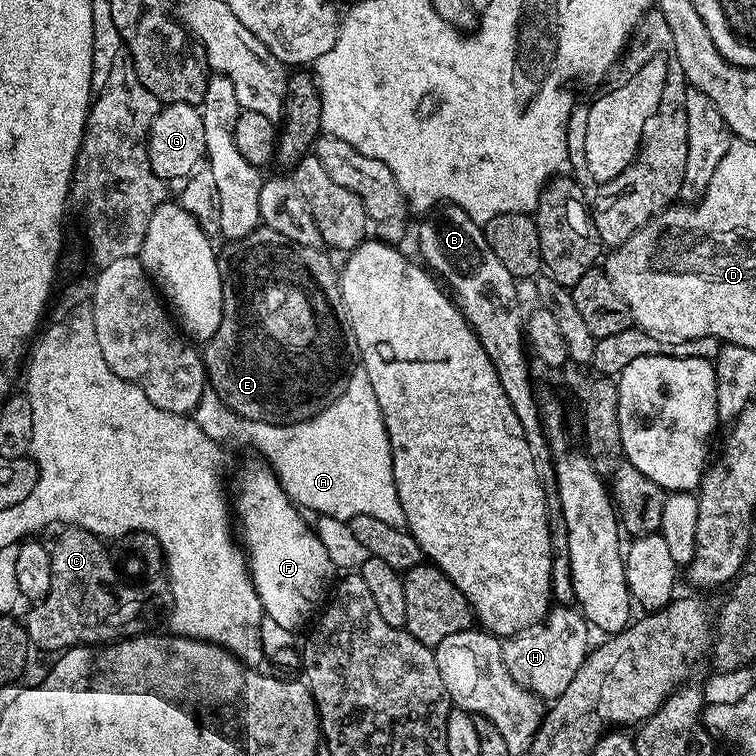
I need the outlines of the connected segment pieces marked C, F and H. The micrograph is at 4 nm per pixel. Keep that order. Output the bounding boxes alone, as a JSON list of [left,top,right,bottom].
[[26,527,152,653],[234,463,334,628],[501,606,590,702]]

